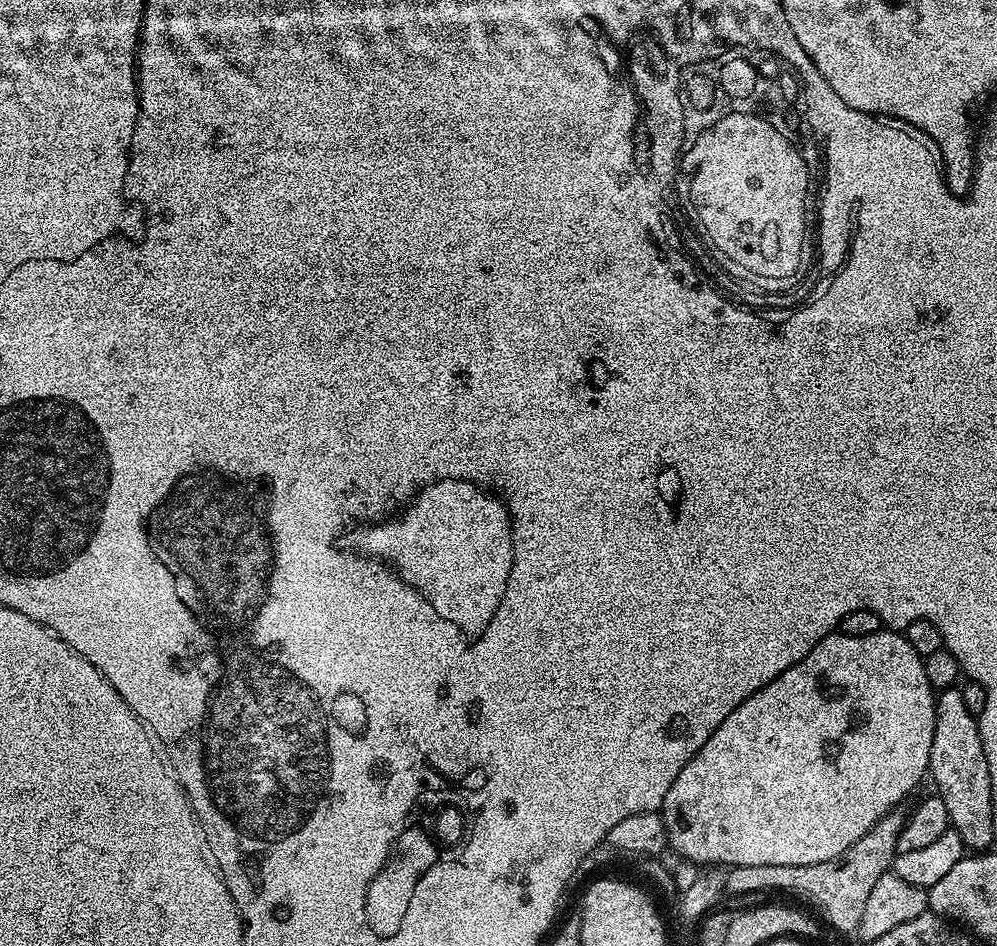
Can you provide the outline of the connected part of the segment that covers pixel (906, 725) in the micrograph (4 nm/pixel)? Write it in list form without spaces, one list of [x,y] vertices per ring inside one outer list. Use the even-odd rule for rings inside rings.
[[[881,630],[854,638],[843,634],[833,634],[822,638],[802,662],[790,666],[774,682],[762,686],[710,738],[706,738],[706,746],[682,766],[682,774],[674,778],[674,786],[666,790],[662,817],[667,832],[667,843],[670,848],[680,855],[685,861],[697,866],[731,866],[741,868],[742,866],[810,866],[818,862],[830,862],[838,858],[862,834],[866,834],[878,821],[893,811],[900,803],[916,788],[920,779],[925,779],[930,762],[930,746],[934,742],[934,726],[936,725],[936,696],[930,682],[927,681],[924,669],[925,657],[915,652],[904,634],[896,630]]]

